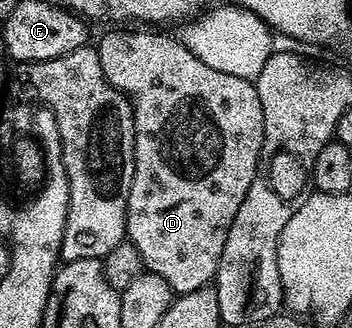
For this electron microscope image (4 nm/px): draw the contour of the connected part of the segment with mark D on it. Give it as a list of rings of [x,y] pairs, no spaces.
[[[112,27],[112,30],[94,45],[98,59],[102,63],[102,75],[111,85],[123,93],[132,103],[134,115],[134,179],[130,183],[130,199],[126,207],[126,237],[138,251],[144,261],[144,268],[154,275],[162,275],[172,288],[173,294],[198,291],[204,285],[212,285],[216,276],[218,259],[222,259],[222,247],[226,247],[226,235],[230,231],[230,223],[234,223],[234,215],[238,215],[238,207],[242,207],[242,199],[246,199],[246,191],[250,191],[250,183],[254,183],[254,175],[258,167],[258,159],[262,151],[264,138],[264,120],[262,119],[262,103],[258,103],[258,91],[251,80],[239,77],[236,71],[214,71],[214,67],[206,67],[198,55],[194,55],[184,45],[183,40],[167,37],[164,31],[147,33],[144,27]]]

